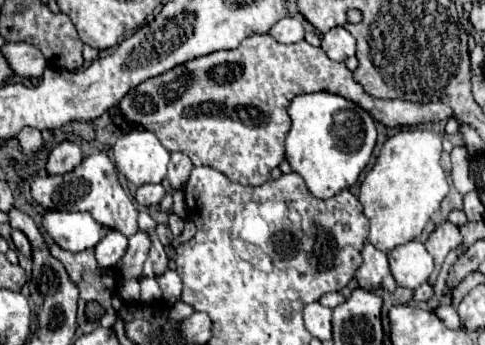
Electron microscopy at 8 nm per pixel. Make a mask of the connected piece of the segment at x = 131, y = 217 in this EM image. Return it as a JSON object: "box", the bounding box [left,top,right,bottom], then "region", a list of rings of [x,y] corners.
{"box":[32,152,138,236],"region":[[[104,152],[86,156],[78,168],[64,176],[36,176],[32,182],[32,198],[40,206],[50,206],[54,210],[88,212],[98,224],[110,230],[118,230],[124,236],[132,236],[138,230],[138,210],[124,192],[114,162]]]}

